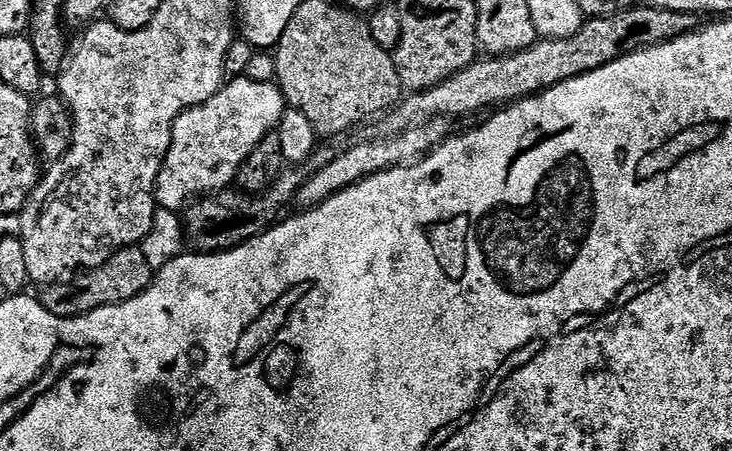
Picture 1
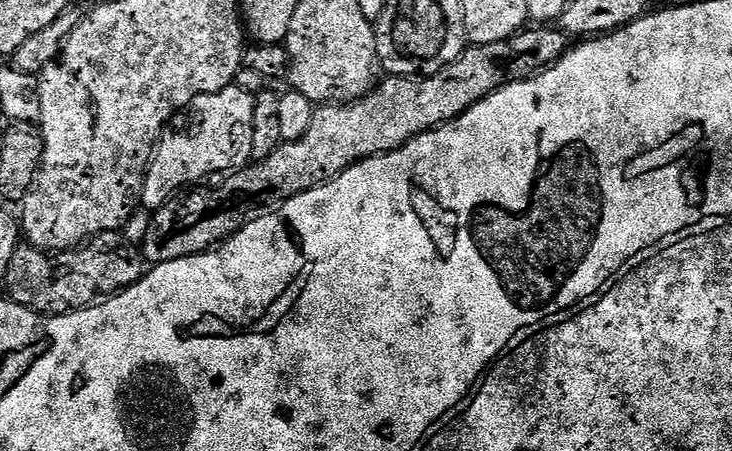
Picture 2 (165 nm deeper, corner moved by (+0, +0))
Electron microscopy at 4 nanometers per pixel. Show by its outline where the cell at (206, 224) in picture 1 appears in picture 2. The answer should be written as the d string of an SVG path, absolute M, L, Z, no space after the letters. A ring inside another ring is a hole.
M528 26L524 31L516 32L510 38L502 38L502 42L490 42L489 44L474 44L465 48L464 53L454 62L450 62L446 66L442 66L442 70L438 70L429 76L390 76L385 75L380 83L376 85L372 91L367 92L361 100L350 100L347 102L337 102L335 104L321 104L316 109L314 114L314 122L310 122L310 130L306 130L306 134L302 134L300 140L285 140L283 144L278 146L278 150L274 150L274 154L270 154L265 160L256 160L244 165L243 168L235 169L231 174L225 175L224 180L217 188L204 188L208 186L192 186L187 190L181 190L165 202L162 207L155 209L149 218L149 226L146 230L146 238L142 245L142 251L145 261L149 265L165 264L166 262L174 262L178 258L186 258L187 256L197 256L199 252L206 252L215 249L217 246L229 240L234 234L238 234L244 229L245 224L249 220L261 215L262 210L269 206L279 206L284 201L294 198L298 194L302 194L306 190L314 190L318 186L322 186L326 182L330 182L336 176L341 176L346 169L354 166L363 160L369 160L372 156L381 156L387 152L398 150L404 144L408 144L415 138L434 128L441 128L444 124L449 124L452 120L456 120L463 112L470 110L478 102L482 102L492 92L497 92L499 88L505 88L508 84L514 83L515 80L527 80L529 76L536 75L537 72L544 71L545 68L551 68L557 60L562 59L568 52L570 47L570 36L567 32L561 32L556 26Z

